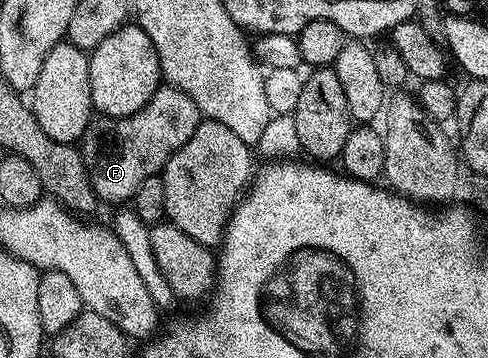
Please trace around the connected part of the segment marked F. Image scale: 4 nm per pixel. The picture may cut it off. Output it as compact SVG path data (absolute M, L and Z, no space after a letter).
M159 85L136 113L119 119L91 118L82 134L80 150L94 194L103 204L133 200L140 184L161 172L180 145L196 133L202 120L201 112L187 93L169 85Z

